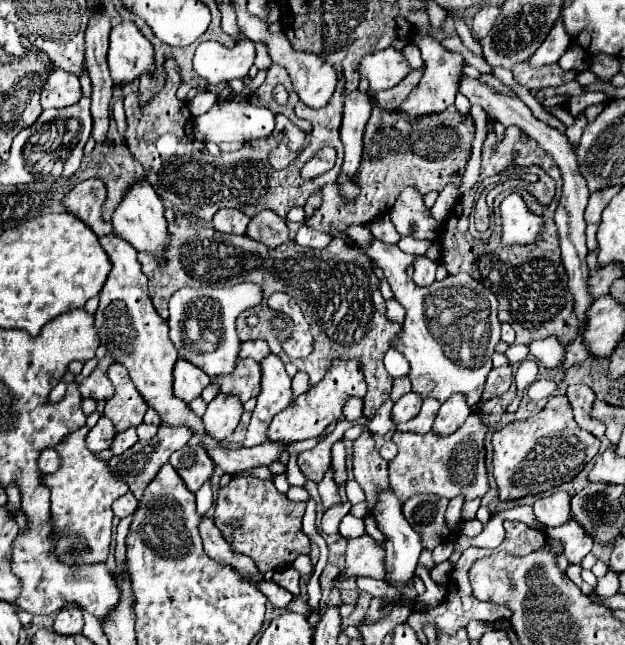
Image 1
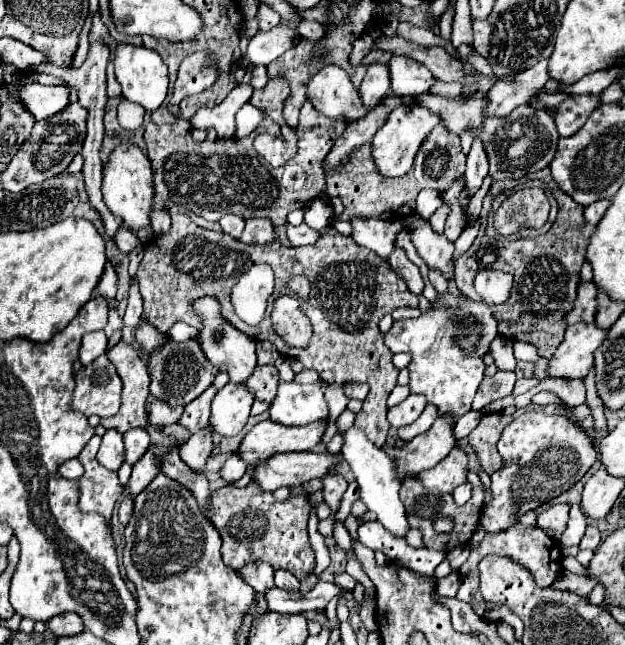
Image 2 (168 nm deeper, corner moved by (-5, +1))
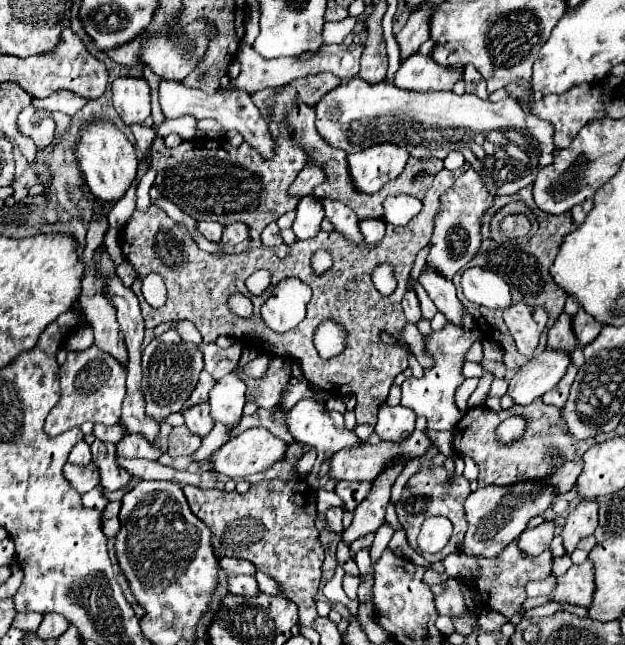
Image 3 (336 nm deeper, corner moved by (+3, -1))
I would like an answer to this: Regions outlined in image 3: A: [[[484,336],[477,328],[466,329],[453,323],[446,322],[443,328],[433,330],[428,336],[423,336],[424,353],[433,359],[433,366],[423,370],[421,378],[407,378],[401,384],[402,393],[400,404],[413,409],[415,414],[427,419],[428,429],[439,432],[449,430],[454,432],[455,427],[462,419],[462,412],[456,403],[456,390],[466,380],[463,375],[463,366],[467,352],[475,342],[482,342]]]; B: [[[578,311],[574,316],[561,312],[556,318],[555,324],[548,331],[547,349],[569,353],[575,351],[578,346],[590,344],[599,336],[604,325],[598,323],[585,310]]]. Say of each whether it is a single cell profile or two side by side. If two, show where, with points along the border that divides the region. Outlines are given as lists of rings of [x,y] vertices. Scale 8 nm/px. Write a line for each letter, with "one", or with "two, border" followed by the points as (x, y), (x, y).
A: one
B: two, border (574, 316), (571, 322), (572, 330), (579, 345)

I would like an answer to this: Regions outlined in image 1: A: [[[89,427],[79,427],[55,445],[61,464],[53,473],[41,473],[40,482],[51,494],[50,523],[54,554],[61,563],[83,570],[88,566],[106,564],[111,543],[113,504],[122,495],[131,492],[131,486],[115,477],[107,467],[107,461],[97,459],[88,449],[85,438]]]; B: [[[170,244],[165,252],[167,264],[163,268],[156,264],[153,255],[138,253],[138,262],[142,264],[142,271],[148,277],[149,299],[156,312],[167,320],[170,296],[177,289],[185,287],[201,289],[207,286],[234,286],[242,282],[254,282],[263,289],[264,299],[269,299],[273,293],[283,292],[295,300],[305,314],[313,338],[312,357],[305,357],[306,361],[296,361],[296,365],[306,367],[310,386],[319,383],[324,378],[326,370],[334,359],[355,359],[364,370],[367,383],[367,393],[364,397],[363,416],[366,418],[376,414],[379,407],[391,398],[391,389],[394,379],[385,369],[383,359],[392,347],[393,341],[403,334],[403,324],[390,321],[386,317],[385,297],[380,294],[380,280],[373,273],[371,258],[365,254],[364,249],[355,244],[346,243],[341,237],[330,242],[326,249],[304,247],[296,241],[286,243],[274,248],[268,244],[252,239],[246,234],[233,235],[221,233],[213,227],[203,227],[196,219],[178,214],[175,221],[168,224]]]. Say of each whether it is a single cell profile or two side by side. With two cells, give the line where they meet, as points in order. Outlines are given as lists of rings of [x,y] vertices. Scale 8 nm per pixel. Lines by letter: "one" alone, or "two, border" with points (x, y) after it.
A: one
B: one

